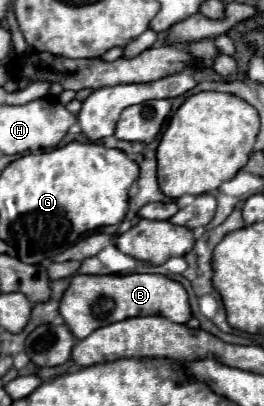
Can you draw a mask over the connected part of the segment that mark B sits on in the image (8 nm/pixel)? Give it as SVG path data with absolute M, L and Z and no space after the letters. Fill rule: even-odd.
M76 274L72 276L70 286L64 292L64 300L60 300L60 316L64 318L66 326L70 332L82 340L94 330L134 318L134 316L164 316L176 324L186 324L190 320L190 304L188 304L188 294L182 288L182 284L160 276L160 274L108 274L108 276L86 276L86 274ZM110 298L114 302L112 310L98 310L94 312L92 306L98 304L100 300Z

